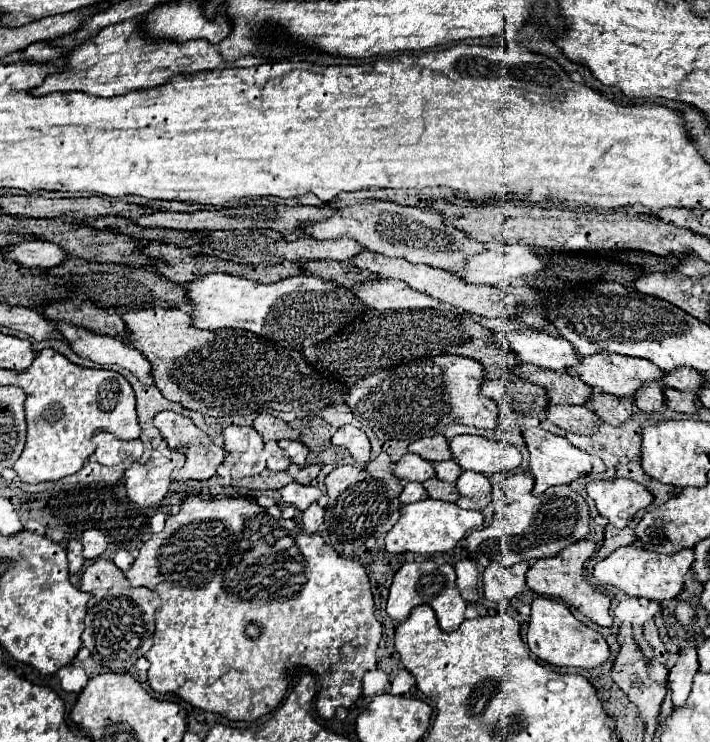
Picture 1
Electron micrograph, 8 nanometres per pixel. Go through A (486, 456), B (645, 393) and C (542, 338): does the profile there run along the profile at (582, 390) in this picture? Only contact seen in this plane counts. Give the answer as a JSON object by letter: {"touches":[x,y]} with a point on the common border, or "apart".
{"A":"apart","B":"apart","C":{"touches":[551,369]}}

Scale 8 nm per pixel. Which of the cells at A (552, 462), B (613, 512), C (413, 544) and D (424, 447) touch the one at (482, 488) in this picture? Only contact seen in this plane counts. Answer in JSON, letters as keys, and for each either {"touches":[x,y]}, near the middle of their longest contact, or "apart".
{"A":"apart","B":"apart","C":{"touches":[467,508]},"D":"apart"}

